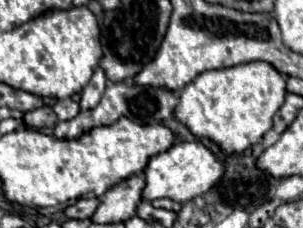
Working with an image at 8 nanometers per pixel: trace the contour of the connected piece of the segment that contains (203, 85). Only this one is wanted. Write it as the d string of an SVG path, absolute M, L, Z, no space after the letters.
M248 62L248 64L222 68L222 70L208 70L200 74L180 92L174 116L176 120L186 124L194 136L210 138L226 154L232 154L232 152L242 152L248 146L258 144L262 140L262 136L272 128L272 118L284 104L284 98L286 98L286 78L268 62Z

